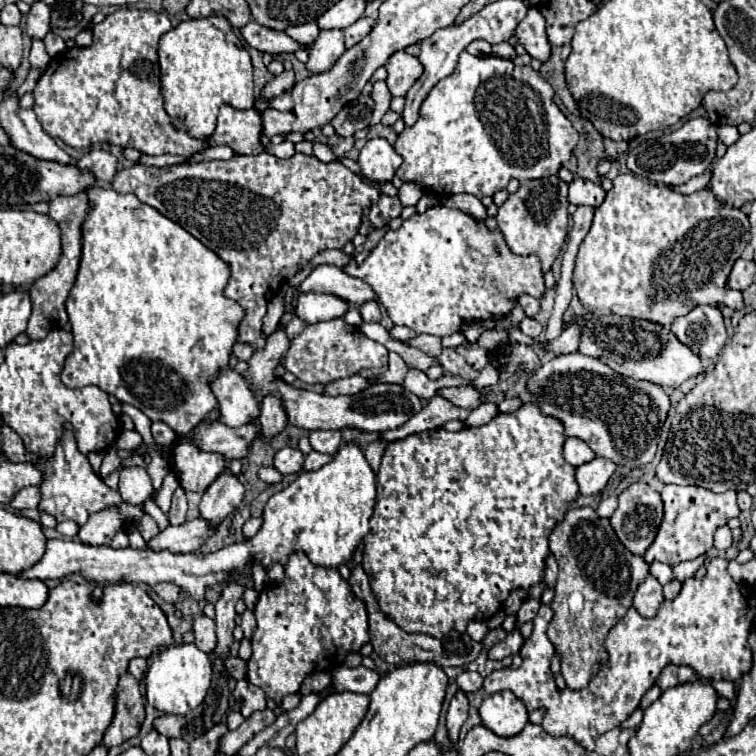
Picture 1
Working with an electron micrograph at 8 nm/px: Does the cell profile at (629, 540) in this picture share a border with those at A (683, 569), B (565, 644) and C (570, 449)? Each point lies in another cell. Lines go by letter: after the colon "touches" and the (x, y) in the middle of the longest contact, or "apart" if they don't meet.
A: apart
B: touches (621, 541)
C: apart

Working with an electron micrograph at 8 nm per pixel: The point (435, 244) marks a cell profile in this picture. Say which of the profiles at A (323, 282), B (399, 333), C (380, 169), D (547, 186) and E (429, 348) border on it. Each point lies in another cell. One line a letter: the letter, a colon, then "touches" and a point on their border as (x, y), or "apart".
A: touches (360, 279)
B: touches (407, 327)
C: apart
D: touches (520, 254)
E: touches (430, 334)

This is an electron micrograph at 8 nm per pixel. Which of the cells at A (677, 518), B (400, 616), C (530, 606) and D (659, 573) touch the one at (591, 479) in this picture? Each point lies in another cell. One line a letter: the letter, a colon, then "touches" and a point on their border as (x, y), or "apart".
A: apart
B: touches (575, 480)
C: apart
D: apart

